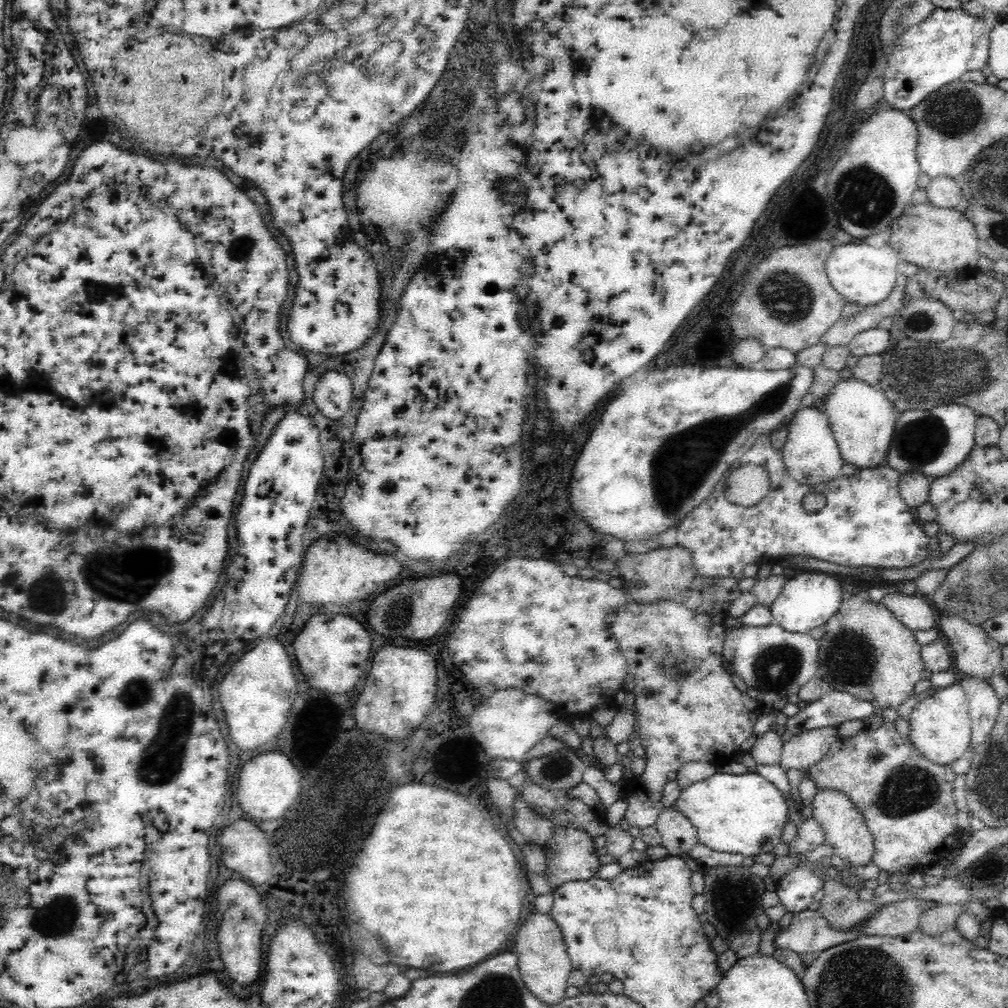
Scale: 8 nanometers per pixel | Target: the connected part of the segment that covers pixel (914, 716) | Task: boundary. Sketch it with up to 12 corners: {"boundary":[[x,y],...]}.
{"boundary":[[950,684],[912,710],[909,741],[930,762],[967,754],[968,698]]}

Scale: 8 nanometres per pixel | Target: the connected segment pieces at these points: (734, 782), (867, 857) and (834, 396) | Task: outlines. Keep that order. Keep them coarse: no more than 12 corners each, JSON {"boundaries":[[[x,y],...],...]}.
{"boundaries":[[[715,772],[672,808],[698,842],[773,852],[793,809],[759,774]],[[817,790],[823,844],[850,866],[872,863],[863,814],[839,790]],[[841,378],[819,406],[844,463],[887,465],[897,414]]]}

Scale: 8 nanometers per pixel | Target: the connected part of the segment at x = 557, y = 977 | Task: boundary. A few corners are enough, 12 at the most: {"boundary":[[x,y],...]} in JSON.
{"boundary":[[535,909],[516,932],[522,980],[550,1006],[573,970],[560,926]]}

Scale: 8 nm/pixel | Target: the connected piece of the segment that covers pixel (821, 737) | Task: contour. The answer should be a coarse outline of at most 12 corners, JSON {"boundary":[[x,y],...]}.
{"boundary":[[824,726],[796,734],[783,744],[779,765],[804,771],[839,739]]}

